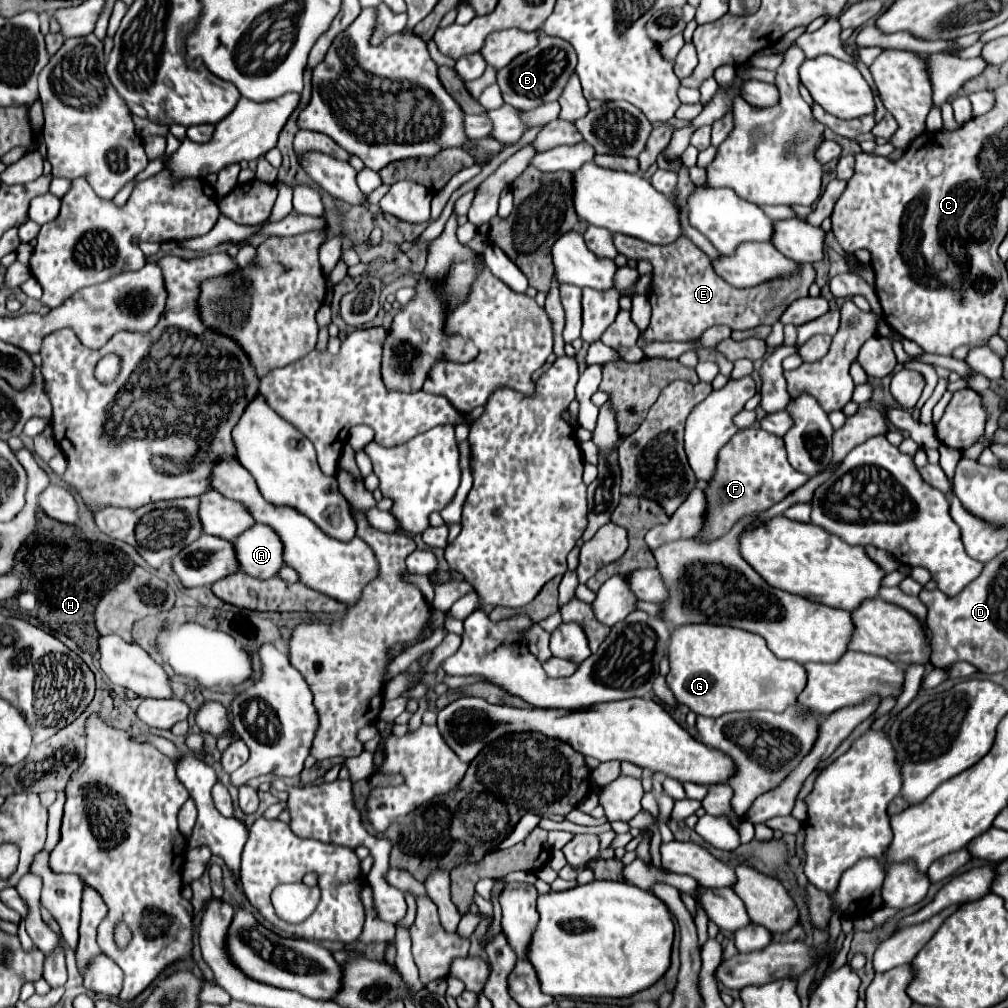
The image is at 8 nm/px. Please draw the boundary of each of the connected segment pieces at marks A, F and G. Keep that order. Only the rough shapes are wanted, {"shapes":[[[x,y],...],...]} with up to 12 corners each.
{"shapes":[[[255,523],[235,537],[239,571],[271,579],[285,565],[277,533]],[[739,431],[719,453],[703,539],[807,483],[785,443]],[[735,627],[671,631],[667,687],[695,715],[797,703],[807,673]]]}

